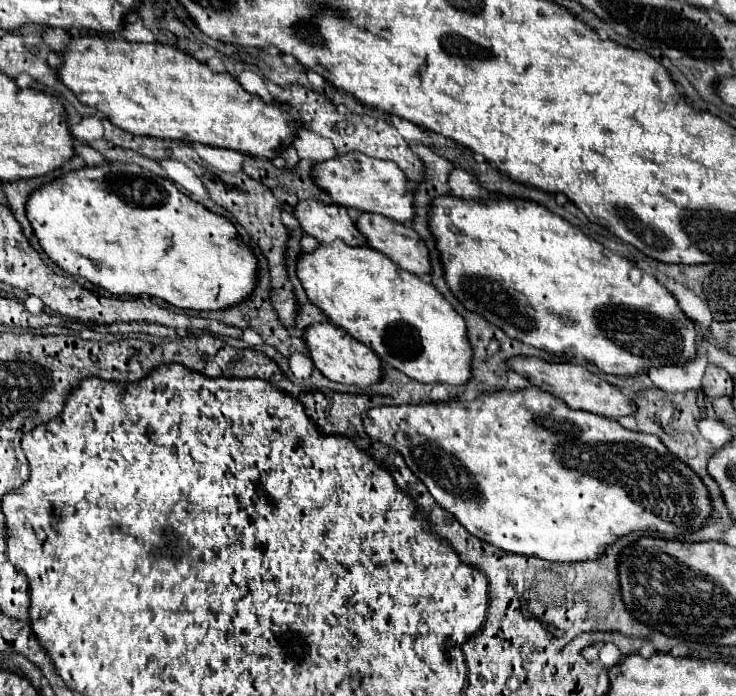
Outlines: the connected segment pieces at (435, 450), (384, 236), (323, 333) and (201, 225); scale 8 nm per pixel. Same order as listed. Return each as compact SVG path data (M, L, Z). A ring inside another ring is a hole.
M527 387L519 391L489 391L477 395L473 401L461 401L451 399L445 403L419 403L419 405L397 405L397 407L373 407L363 415L363 429L367 437L373 443L383 443L399 455L403 455L407 467L423 481L423 485L429 489L433 499L455 515L459 523L475 537L479 537L485 543L491 543L503 551L519 553L519 555L533 555L547 561L587 561L595 559L603 553L605 545L613 543L617 537L627 535L631 531L659 531L659 533L691 533L701 527L703 521L713 513L707 491L699 477L679 459L675 459L669 449L655 439L655 435L647 433L635 433L623 429L615 419L607 419L601 415L593 415L587 411L571 411L561 399L549 395L547 391L541 391L537 387Z
M361 213L355 225L367 239L367 245L391 257L399 269L415 275L429 273L429 251L409 225L375 213Z
M315 323L305 329L303 341L307 343L309 357L327 379L345 383L345 385L359 385L359 387L369 387L371 383L381 379L381 361L379 357L363 343L355 341L347 331L333 323Z
M103 163L97 167L83 167L77 171L69 171L67 175L61 175L59 179L53 179L49 183L45 183L39 191L33 191L25 203L25 211L27 211L27 219L33 227L35 237L39 239L41 249L47 253L47 257L65 273L87 279L89 283L109 291L111 295L149 295L149 297L157 297L167 301L173 307L179 309L195 309L195 311L217 311L229 305L235 305L243 299L247 299L255 287L255 269L257 269L257 259L251 253L251 249L239 239L235 227L207 211L201 203L195 203L193 199L189 199L185 193L181 193L171 181L157 177L145 169L141 169L139 165L125 165L125 163Z

